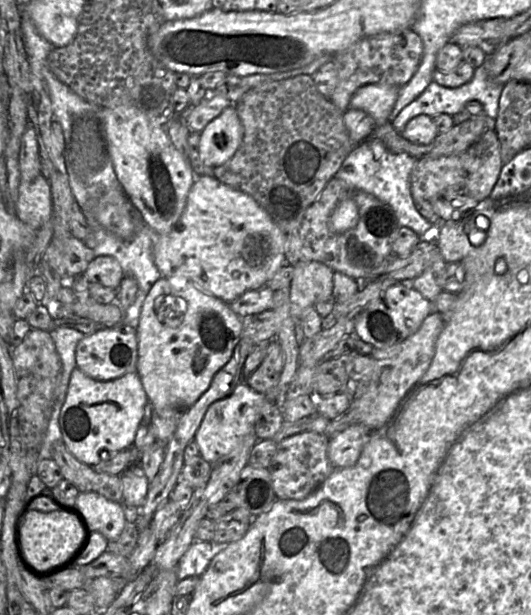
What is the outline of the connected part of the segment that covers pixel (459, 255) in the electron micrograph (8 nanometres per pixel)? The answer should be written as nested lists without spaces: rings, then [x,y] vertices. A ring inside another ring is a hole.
[[[466,220],[443,222],[440,228],[433,232],[433,241],[446,263],[462,261],[468,254],[470,244],[465,225]]]

